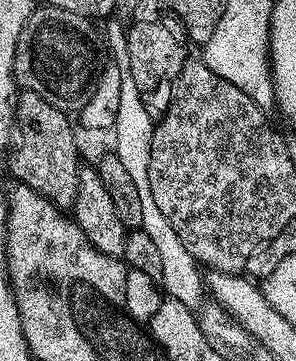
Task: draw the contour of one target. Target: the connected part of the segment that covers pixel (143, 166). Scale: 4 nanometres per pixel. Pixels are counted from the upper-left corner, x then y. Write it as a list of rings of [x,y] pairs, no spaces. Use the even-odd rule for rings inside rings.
[[[117,17],[110,18],[103,27],[103,38],[107,44],[108,54],[112,62],[117,64],[123,86],[119,96],[119,113],[115,117],[115,125],[112,130],[112,138],[115,146],[115,153],[119,161],[123,161],[123,169],[131,176],[131,185],[139,192],[139,205],[143,208],[143,221],[140,230],[151,237],[155,249],[159,252],[159,258],[163,265],[163,273],[159,280],[160,286],[165,286],[164,294],[168,298],[179,301],[185,307],[197,309],[202,306],[201,291],[203,295],[203,271],[195,257],[187,253],[183,241],[179,241],[179,233],[171,229],[171,221],[159,213],[159,205],[155,205],[155,197],[151,193],[151,177],[149,166],[151,165],[151,137],[153,136],[154,124],[150,116],[143,113],[141,98],[137,95],[135,81],[131,77],[131,59],[127,57],[127,31]]]

